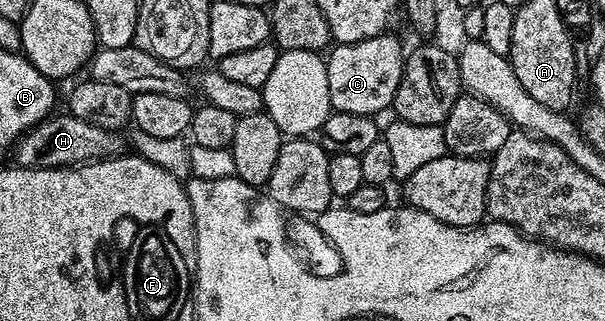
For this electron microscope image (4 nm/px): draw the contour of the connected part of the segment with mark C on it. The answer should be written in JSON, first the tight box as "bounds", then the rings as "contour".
{"bounds":[325,32,405,116],"contour":[[[384,32],[360,42],[336,45],[326,55],[325,61],[329,72],[329,100],[332,111],[379,116],[386,106],[388,109],[394,103],[397,96],[405,65],[405,49],[403,50],[402,44],[391,32]]]}

